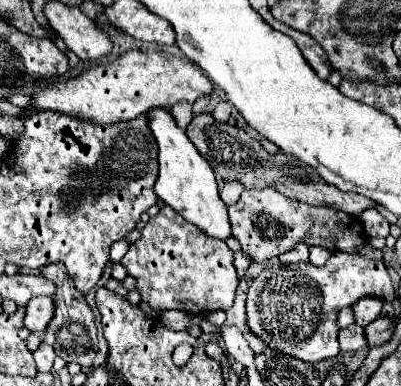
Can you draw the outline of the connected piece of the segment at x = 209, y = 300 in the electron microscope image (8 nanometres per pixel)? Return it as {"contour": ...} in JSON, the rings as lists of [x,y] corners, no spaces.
{"contour":[[[170,206],[150,218],[142,228],[138,242],[130,246],[122,258],[122,266],[136,278],[136,290],[142,302],[160,310],[182,310],[188,314],[208,314],[214,310],[228,310],[234,302],[238,286],[236,268],[232,264],[232,250],[224,240],[206,236],[202,230],[178,216]]]}

